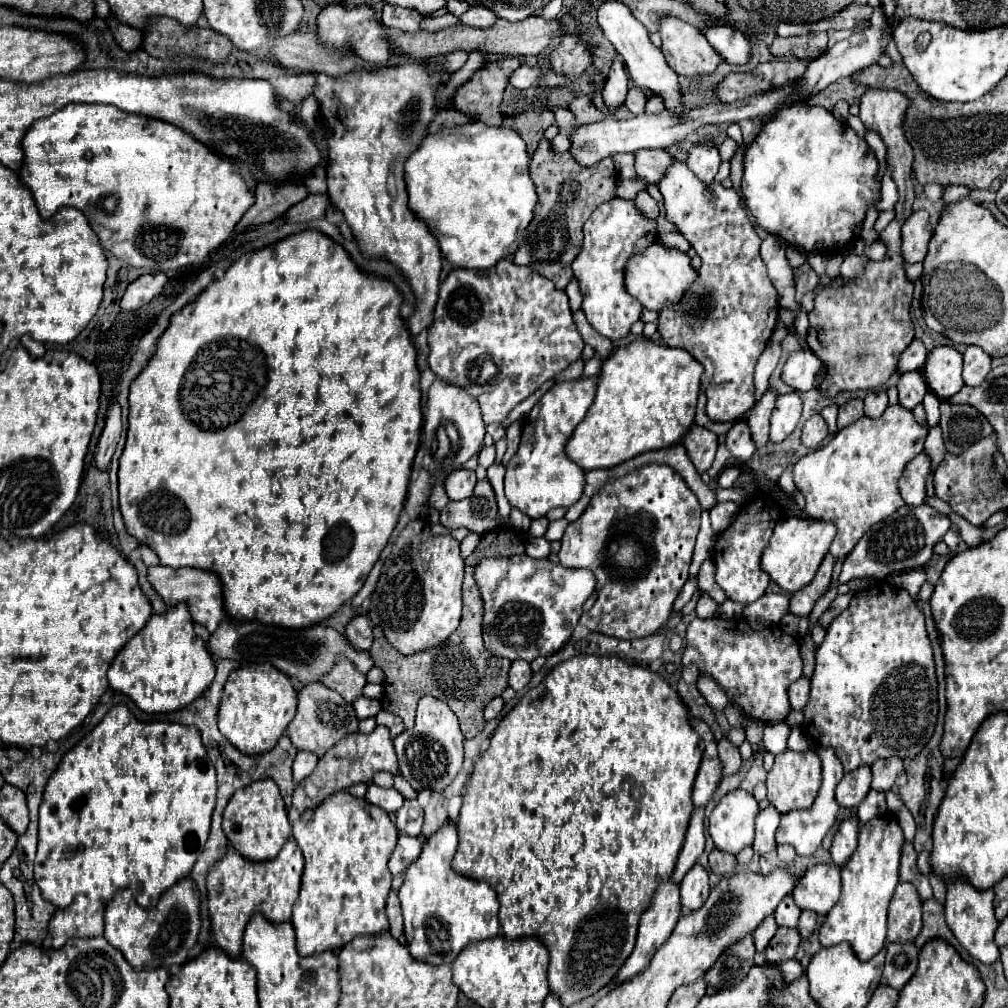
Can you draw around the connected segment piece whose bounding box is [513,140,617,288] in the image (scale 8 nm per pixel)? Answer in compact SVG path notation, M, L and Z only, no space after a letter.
M541 140L537 152L533 154L529 176L535 184L539 200L533 220L523 234L523 242L513 254L513 262L519 266L531 266L535 272L549 278L557 288L565 288L573 278L571 264L581 250L583 224L599 204L615 196L617 172L613 158L605 158L589 168L577 168L577 162L571 162L571 154L553 154L549 150L549 142Z

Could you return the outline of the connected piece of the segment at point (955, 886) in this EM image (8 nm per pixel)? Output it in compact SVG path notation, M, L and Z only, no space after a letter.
M955 880L947 884L947 902L945 902L945 918L947 926L961 942L961 946L979 962L993 964L999 958L999 948L993 940L993 934L999 926L993 914L993 890L973 890L973 886L965 880Z

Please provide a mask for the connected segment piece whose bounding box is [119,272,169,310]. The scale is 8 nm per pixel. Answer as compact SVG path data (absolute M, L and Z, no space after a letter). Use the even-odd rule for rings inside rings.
M165 272L161 274L143 274L137 280L133 280L123 298L121 298L121 310L137 310L145 304L149 304L155 296L159 296L163 292L163 286L167 284L169 276Z

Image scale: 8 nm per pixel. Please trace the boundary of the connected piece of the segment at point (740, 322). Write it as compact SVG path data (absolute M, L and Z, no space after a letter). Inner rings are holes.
M681 160L671 164L671 170L659 182L659 190L665 202L665 214L671 224L677 226L695 252L701 256L701 268L697 280L691 284L687 294L677 306L665 306L659 310L657 332L667 346L687 348L705 368L701 378L701 388L707 396L705 414L713 422L733 422L741 414L745 414L755 402L755 386L753 386L753 370L763 346L773 334L779 316L779 296L775 286L771 284L765 264L759 256L761 238L755 232L755 224L747 214L747 208L741 204L739 192L733 188L723 188L719 182L703 184ZM709 190L711 198L703 192Z

